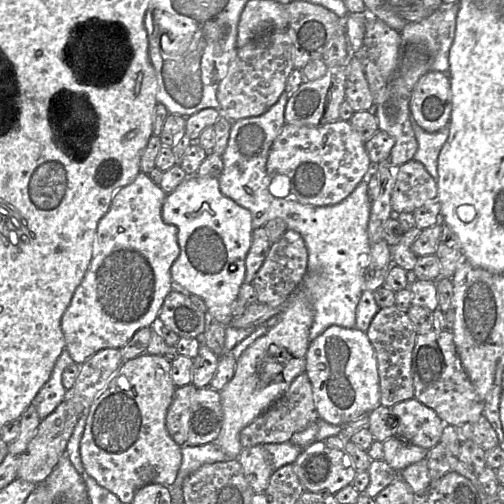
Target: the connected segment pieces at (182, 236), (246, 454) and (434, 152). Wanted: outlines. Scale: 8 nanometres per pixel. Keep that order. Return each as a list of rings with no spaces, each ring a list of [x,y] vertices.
[[[188,176],[177,188],[166,196],[162,206],[162,219],[178,229],[177,241],[180,254],[171,266],[172,281],[180,284],[191,294],[204,299],[210,320],[228,326],[233,320],[231,304],[239,295],[245,281],[245,260],[252,242],[251,212],[224,196],[219,188],[219,179],[213,177]]]
[[[264,445],[243,448],[237,460],[254,493],[264,493],[275,470]]]
[[[413,117],[412,125],[418,142],[418,150],[413,159],[422,163],[429,174],[437,181],[438,157],[449,136],[449,123],[434,133],[423,130],[414,122]]]

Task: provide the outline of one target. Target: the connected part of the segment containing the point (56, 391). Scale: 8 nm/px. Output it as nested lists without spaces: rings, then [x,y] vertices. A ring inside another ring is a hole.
[[[66,347],[58,357],[50,379],[41,388],[31,404],[35,405],[41,420],[50,415],[64,401],[67,390],[62,384],[62,374],[67,366],[75,363]]]

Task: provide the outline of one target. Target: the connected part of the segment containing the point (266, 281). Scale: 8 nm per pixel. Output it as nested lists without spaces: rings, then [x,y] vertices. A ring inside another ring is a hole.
[[[287,229],[283,236],[274,242],[251,282],[257,293],[259,303],[270,306],[285,306],[293,293],[300,288],[307,273],[308,250],[302,236],[294,230]]]

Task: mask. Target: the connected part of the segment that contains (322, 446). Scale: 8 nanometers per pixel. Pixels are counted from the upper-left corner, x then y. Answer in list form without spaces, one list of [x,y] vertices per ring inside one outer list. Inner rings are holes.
[[[325,441],[304,448],[293,463],[304,491],[332,494],[351,485],[357,474],[345,450],[331,449]]]

